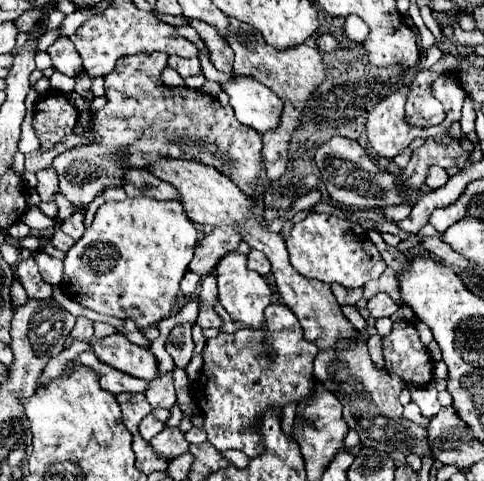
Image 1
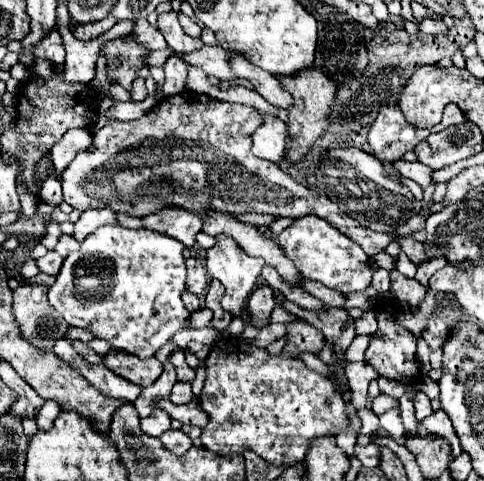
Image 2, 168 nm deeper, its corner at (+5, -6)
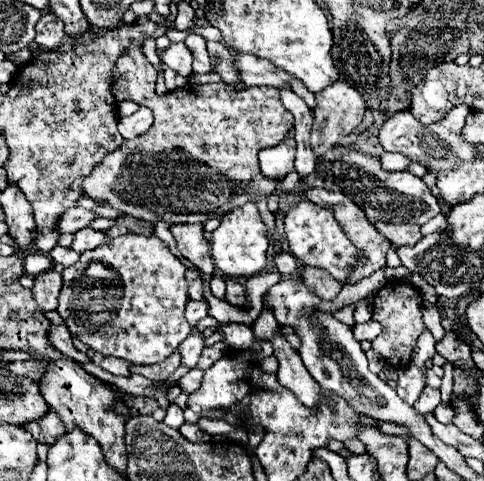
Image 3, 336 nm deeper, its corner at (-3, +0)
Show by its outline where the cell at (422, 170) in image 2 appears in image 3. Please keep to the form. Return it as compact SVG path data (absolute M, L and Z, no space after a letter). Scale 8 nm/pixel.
M382 154L380 156L380 166L386 168L388 172L394 172L394 170L406 170L406 166L410 164L408 158L400 156L400 154Z

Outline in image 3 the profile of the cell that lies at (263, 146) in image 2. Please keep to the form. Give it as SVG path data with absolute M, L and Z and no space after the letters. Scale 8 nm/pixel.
M292 138L282 140L278 146L264 148L258 154L260 172L270 180L284 180L286 174L294 170L294 152L296 152L296 144Z

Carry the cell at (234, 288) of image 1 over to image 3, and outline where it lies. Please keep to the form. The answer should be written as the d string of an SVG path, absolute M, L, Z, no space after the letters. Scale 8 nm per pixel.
M246 202L242 208L234 208L222 216L220 226L212 232L212 258L216 270L226 276L254 276L266 266L268 232L254 202Z

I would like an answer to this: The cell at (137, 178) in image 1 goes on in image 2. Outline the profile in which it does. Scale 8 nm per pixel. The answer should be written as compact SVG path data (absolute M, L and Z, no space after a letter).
M164 206L160 214L148 214L142 218L144 228L168 234L180 240L186 248L192 248L196 242L196 234L202 228L202 218L180 208L180 206Z

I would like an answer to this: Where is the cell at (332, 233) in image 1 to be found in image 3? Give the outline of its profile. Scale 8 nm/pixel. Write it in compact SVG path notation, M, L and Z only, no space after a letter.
M300 198L288 210L286 220L284 220L284 232L288 238L288 250L292 252L294 258L298 258L298 262L326 270L342 284L346 282L348 274L352 272L352 264L356 264L360 260L358 248L344 236L332 210L318 206L318 204L312 204L310 200Z

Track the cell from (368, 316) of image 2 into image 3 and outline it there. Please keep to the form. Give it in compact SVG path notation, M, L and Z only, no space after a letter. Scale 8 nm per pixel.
M370 320L370 322L366 322L366 324L356 324L356 326L354 326L354 336L356 336L358 342L362 342L362 340L372 340L372 338L376 338L380 332L382 332L382 326L380 326L378 322L374 322L374 320Z

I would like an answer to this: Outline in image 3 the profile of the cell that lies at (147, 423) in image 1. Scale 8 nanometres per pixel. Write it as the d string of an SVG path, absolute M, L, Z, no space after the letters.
M170 404L170 408L166 410L164 424L166 424L166 426L170 426L170 428L180 428L180 426L184 424L184 414L182 414L182 408L178 408L176 404Z

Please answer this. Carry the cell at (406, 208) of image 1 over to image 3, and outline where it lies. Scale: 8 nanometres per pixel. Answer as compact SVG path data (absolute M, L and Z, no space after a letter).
M438 214L436 218L428 220L424 226L422 226L422 234L428 236L428 234L434 234L434 232L446 232L448 230L448 224L446 224L446 214Z

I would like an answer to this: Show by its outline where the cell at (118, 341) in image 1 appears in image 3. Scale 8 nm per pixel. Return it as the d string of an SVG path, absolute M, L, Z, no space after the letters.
M174 352L172 356L168 356L164 362L154 364L154 366L130 366L132 374L142 374L148 380L168 380L168 376L180 366L180 352Z

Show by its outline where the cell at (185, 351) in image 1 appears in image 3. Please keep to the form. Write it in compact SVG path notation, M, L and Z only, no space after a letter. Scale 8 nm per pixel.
M190 370L186 376L180 378L178 386L182 388L184 394L192 394L194 390L200 388L200 382L202 382L202 370Z

